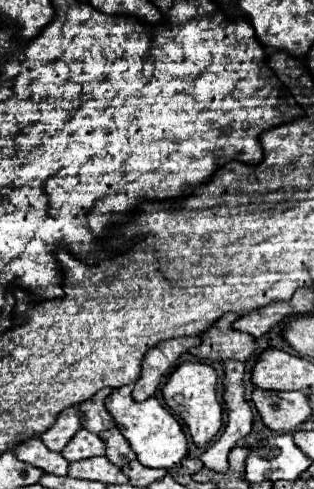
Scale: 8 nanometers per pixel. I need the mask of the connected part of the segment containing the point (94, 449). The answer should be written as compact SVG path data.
M80 429L72 437L72 441L60 451L60 455L64 455L66 461L80 461L80 459L104 455L104 443L98 435L86 431L86 429Z

